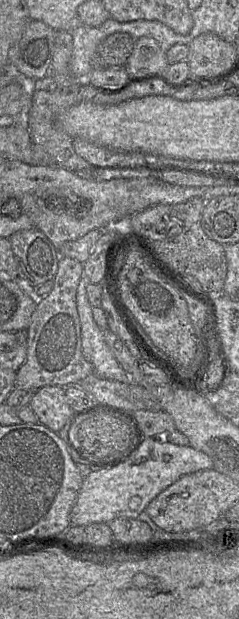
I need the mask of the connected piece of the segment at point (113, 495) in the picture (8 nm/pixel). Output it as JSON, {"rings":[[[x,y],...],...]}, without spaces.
{"rings":[[[145,437],[139,449],[118,466],[97,469],[84,478],[70,513],[71,525],[108,523],[119,517],[137,518],[147,505],[183,475],[213,469],[209,456],[190,446],[177,446],[163,438]]]}

